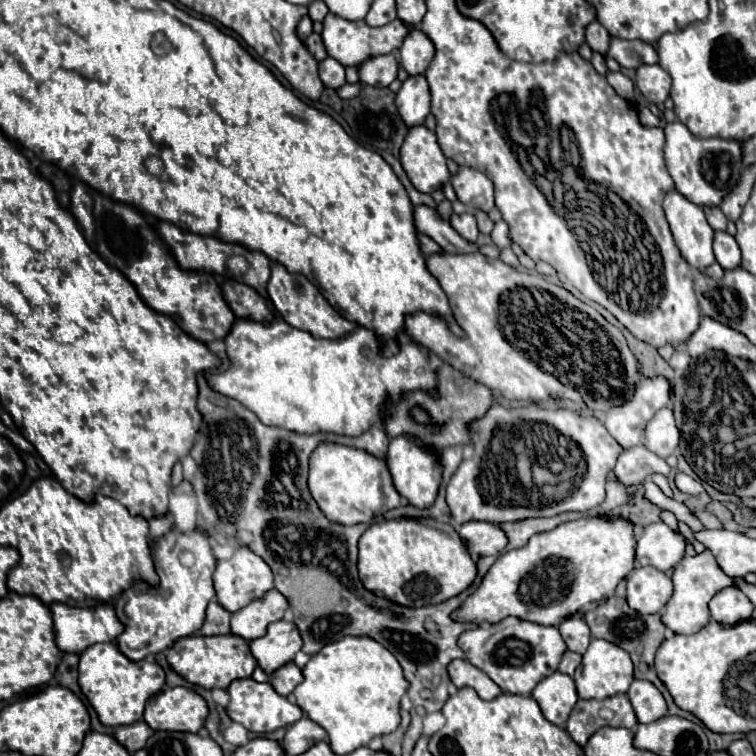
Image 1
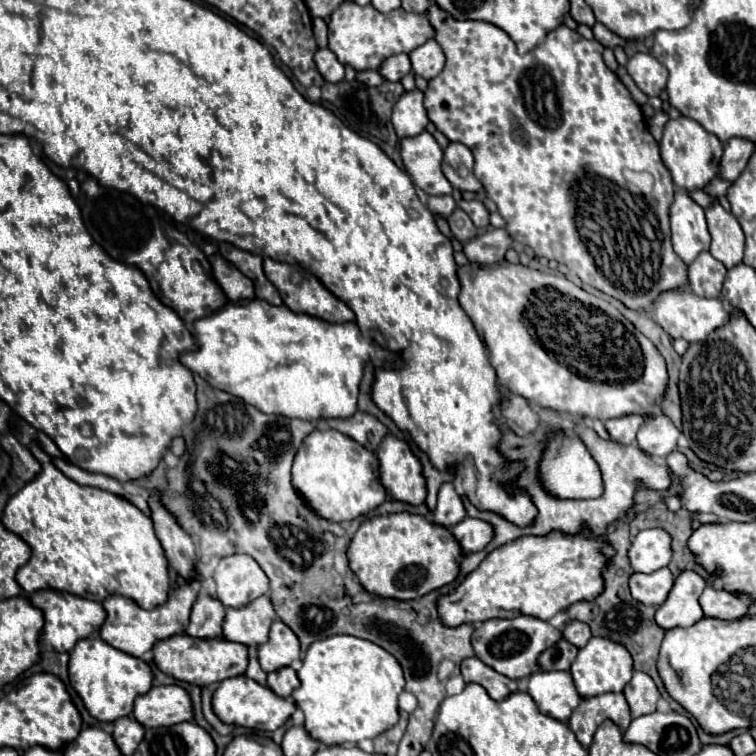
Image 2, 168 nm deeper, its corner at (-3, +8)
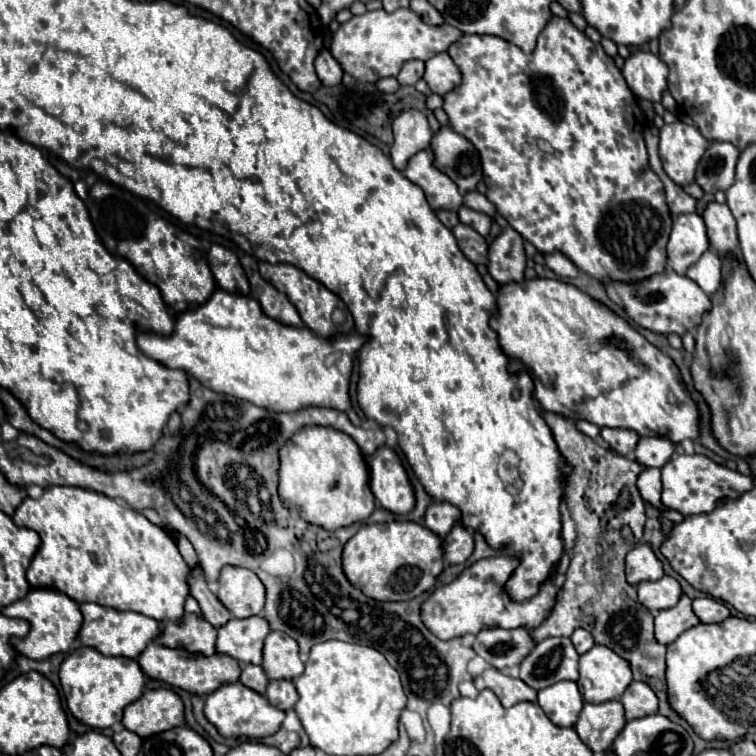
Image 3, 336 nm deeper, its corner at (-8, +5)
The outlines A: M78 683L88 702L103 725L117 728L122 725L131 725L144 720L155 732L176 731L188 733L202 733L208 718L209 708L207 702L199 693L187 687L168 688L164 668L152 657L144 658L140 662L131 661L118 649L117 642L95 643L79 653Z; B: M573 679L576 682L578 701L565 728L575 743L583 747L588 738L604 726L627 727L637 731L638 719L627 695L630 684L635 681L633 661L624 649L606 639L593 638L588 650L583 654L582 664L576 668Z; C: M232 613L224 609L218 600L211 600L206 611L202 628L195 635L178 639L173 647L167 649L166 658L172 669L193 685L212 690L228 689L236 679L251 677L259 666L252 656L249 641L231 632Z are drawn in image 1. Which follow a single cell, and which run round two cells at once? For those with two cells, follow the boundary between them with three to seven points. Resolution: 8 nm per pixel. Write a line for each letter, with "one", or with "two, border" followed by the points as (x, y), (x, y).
A: two, border (165, 686), (145, 703), (143, 719)
B: two, border (626, 693), (619, 692), (603, 699), (578, 698)
C: two, border (230, 632), (209, 635), (198, 633)

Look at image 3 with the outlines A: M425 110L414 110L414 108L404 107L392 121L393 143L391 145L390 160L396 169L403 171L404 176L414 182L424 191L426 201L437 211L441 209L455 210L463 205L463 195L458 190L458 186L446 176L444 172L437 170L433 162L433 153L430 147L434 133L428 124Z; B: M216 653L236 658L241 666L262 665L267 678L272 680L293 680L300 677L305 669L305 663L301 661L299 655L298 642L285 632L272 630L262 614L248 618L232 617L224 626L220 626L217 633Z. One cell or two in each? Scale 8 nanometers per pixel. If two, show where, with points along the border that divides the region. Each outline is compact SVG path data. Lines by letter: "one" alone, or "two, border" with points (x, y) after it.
A: two, border (429, 147), (417, 152), (407, 162), (403, 171)
B: two, border (272, 630), (264, 639), (262, 664)

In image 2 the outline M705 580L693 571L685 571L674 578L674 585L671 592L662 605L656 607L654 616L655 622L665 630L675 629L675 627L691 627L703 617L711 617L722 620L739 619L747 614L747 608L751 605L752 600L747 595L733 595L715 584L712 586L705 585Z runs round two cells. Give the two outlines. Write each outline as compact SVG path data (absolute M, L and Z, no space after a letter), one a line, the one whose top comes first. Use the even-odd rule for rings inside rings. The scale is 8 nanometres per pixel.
M685 571L674 578L671 592L662 605L656 607L655 622L665 630L691 627L703 619L699 596L706 588L705 580L693 571Z
M717 584L707 586L699 596L703 616L722 620L743 617L751 603L752 600L747 595L733 595Z

